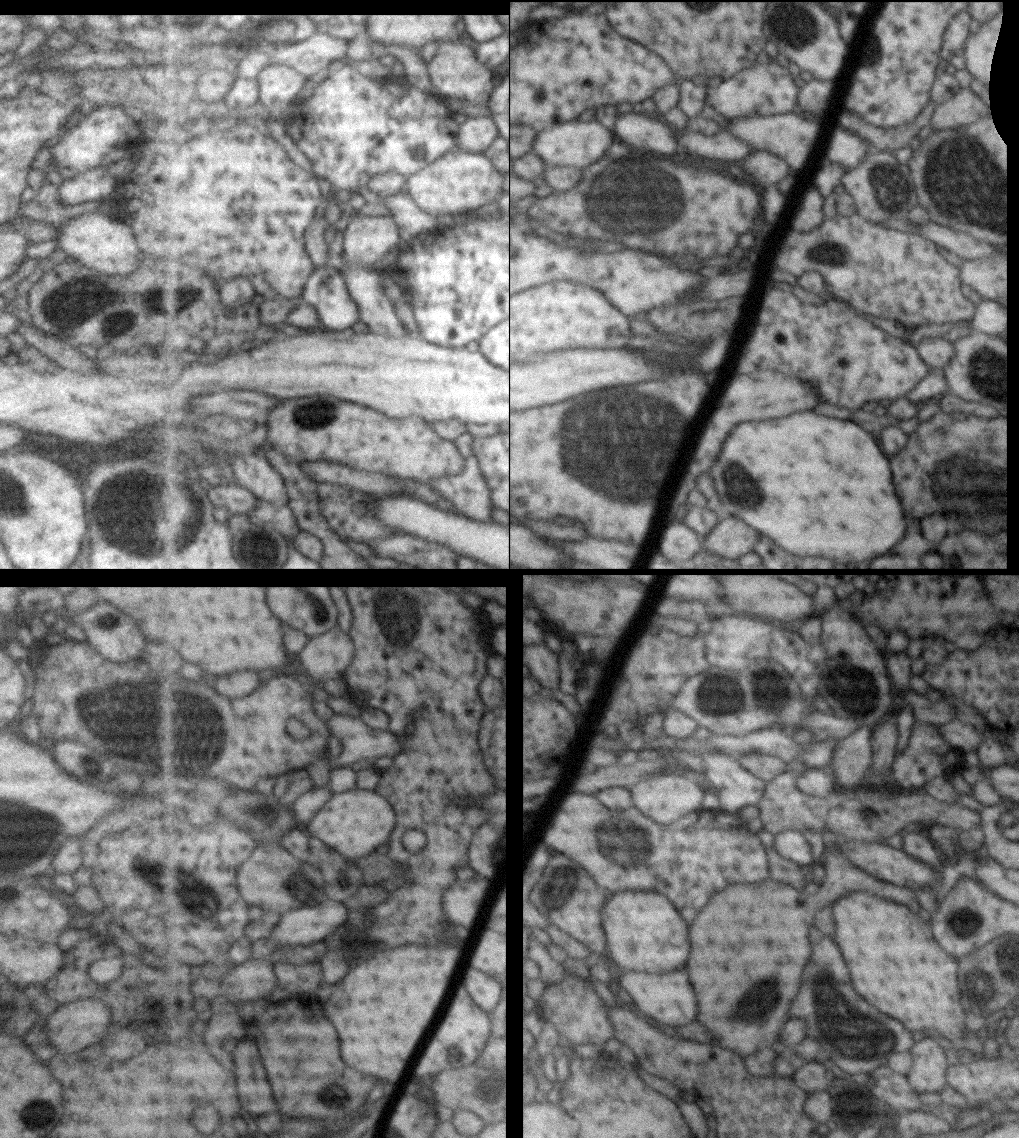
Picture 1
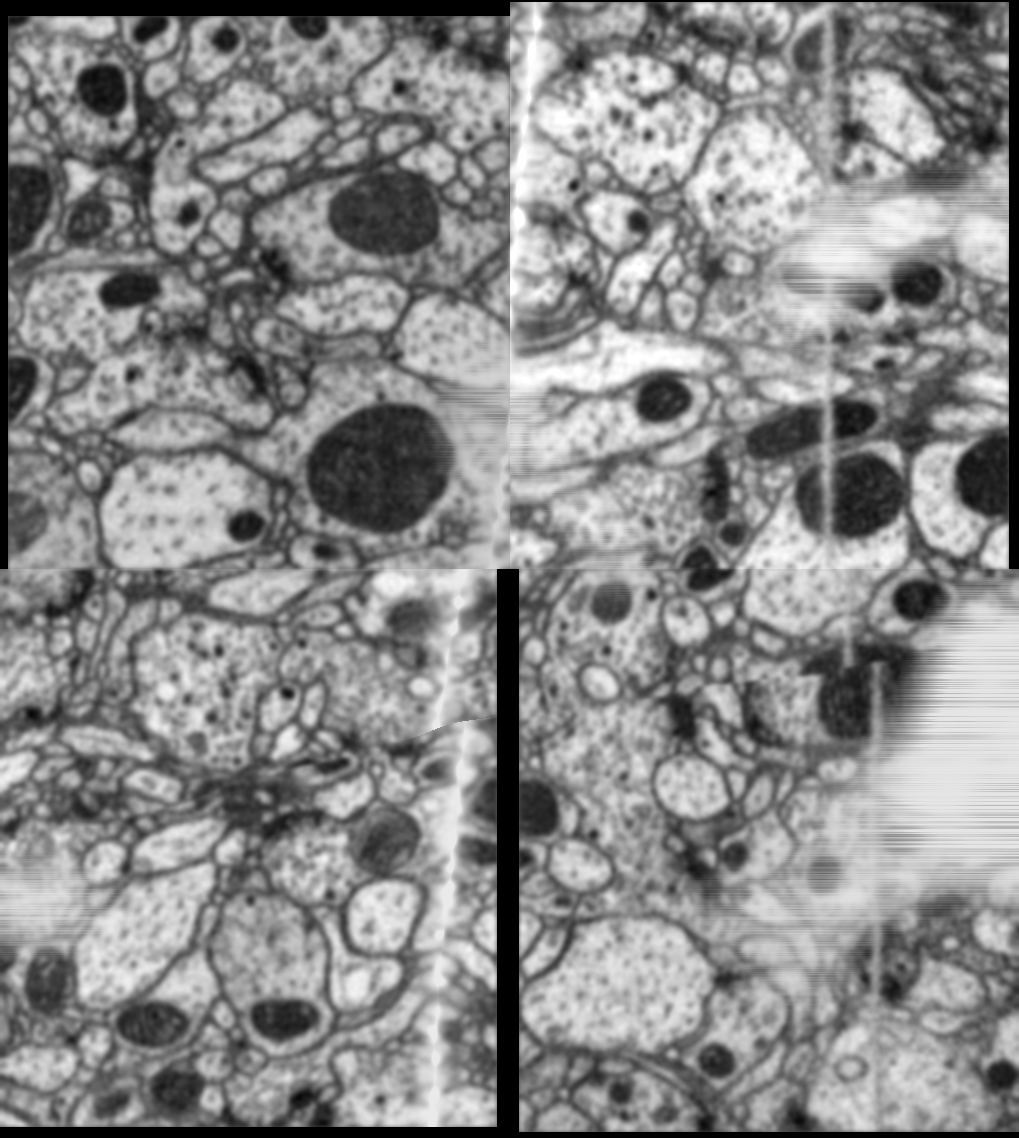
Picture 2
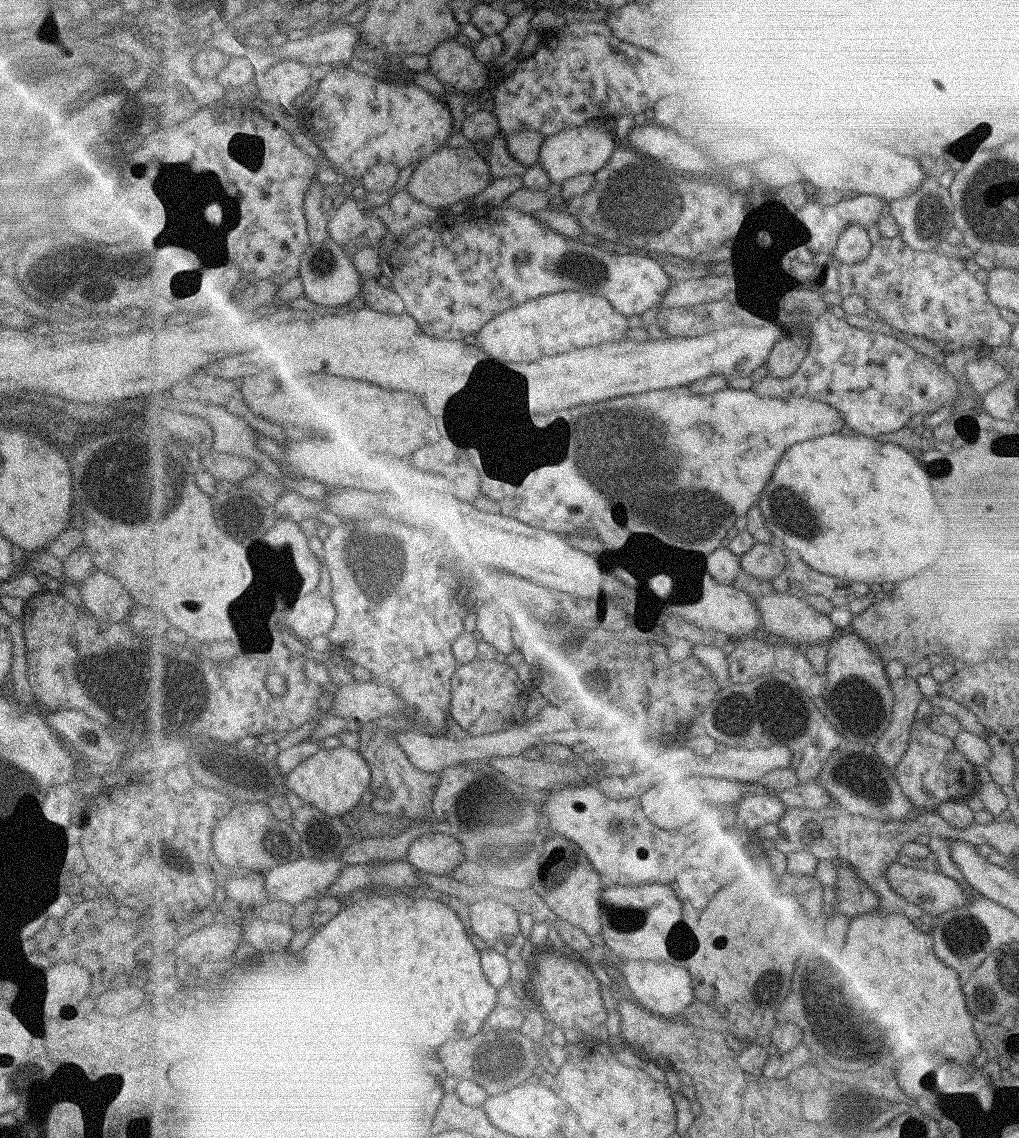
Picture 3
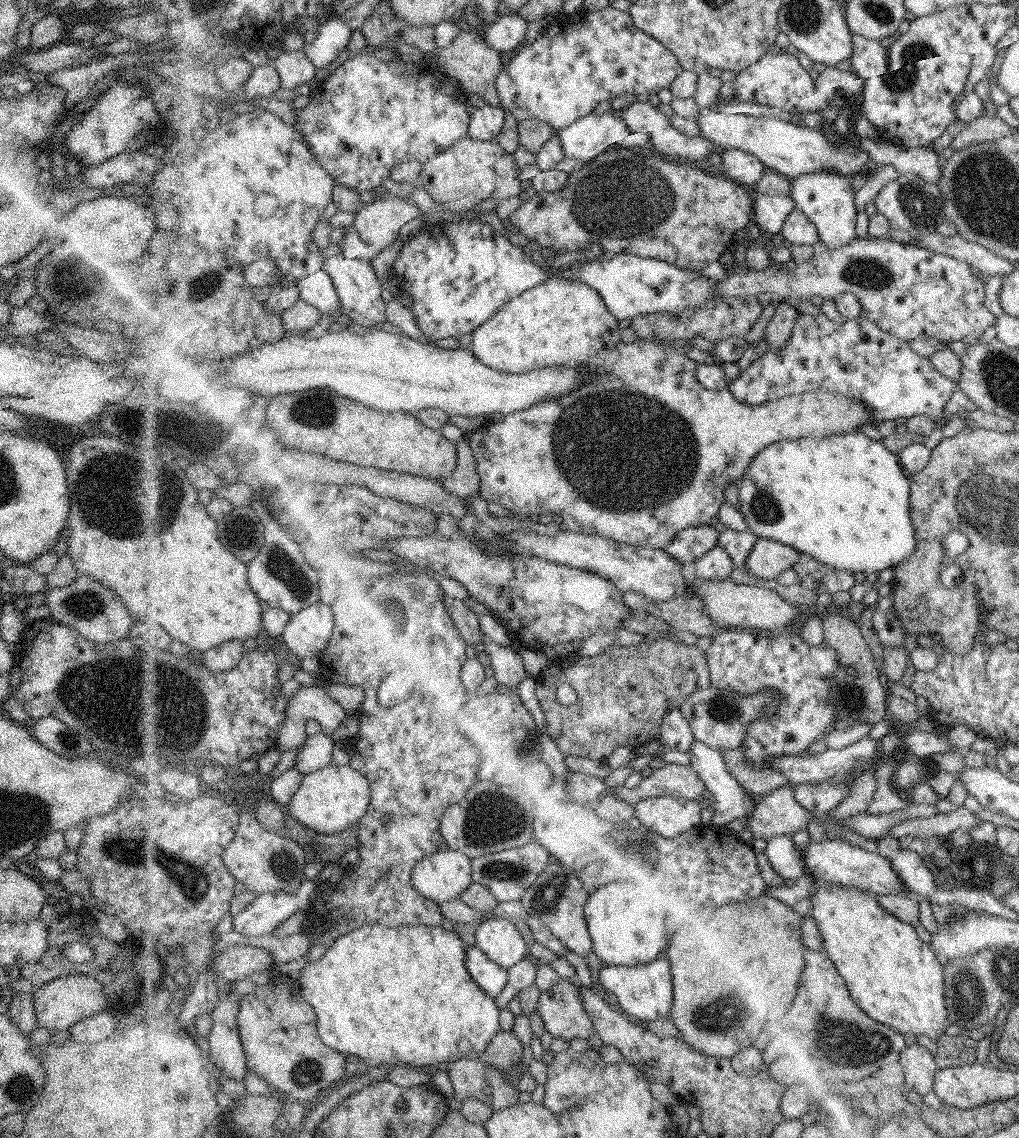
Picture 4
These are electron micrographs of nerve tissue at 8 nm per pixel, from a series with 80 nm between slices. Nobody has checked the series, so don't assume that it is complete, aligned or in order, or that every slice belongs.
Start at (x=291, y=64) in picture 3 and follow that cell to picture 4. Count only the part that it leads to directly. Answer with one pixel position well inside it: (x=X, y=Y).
(x=293, y=68)

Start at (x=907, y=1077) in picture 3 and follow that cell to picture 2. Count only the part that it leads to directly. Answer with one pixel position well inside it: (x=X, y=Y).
(x=95, y=1044)

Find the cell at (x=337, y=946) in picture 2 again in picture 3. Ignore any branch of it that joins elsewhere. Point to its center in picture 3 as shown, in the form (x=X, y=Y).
(x=664, y=988)

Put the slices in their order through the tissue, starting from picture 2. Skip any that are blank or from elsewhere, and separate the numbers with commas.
2, 4, 1, 3

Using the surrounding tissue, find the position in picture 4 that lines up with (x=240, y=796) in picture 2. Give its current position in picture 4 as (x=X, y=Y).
(x=773, y=814)

